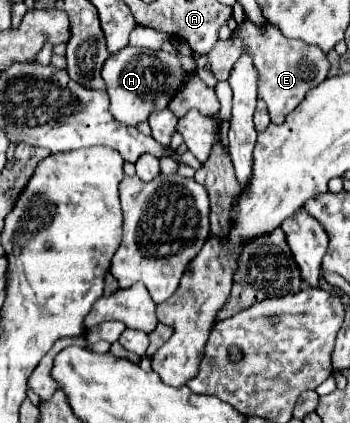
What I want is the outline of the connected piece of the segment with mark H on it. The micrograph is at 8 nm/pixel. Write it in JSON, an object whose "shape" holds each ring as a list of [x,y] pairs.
{"shape":[[[132,45],[124,47],[122,51],[110,55],[102,67],[102,79],[108,85],[112,117],[124,125],[138,125],[142,121],[148,121],[154,111],[168,107],[168,103],[182,89],[190,75],[194,75],[194,71],[186,71],[174,53]]]}

